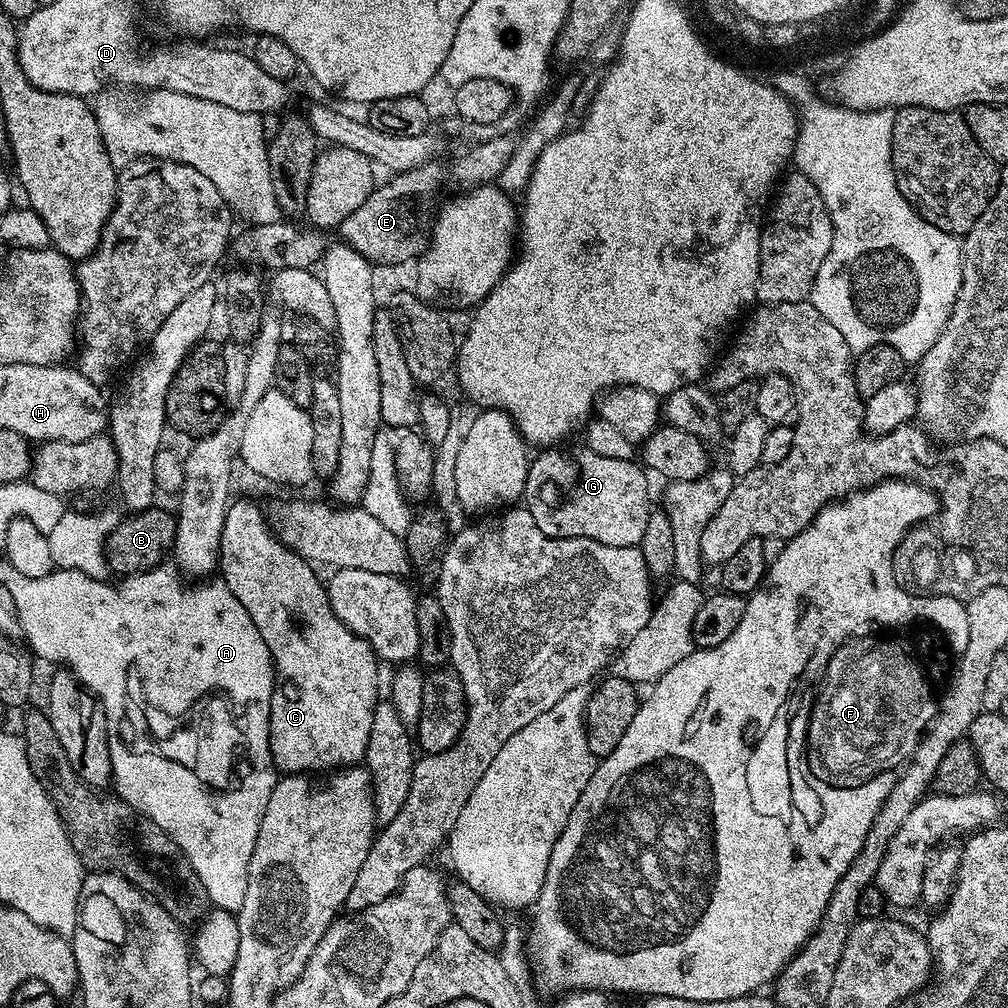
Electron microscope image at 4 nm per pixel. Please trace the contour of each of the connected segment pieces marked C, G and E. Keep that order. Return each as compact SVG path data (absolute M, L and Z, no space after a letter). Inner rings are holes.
M233 499L228 505L228 513L224 519L224 529L220 539L220 550L218 553L218 572L226 586L234 594L237 605L250 618L254 618L254 626L258 626L258 634L262 634L262 642L272 655L272 663L276 669L276 689L272 691L270 698L270 750L272 751L272 760L276 763L277 773L280 774L324 774L329 770L339 770L349 766L356 766L361 763L366 754L366 746L370 742L370 722L374 722L374 710L378 703L376 697L376 687L380 684L380 668L378 657L358 634L354 634L334 614L334 610L328 601L328 589L323 579L316 577L317 569L309 561L293 552L291 548L280 540L275 531L270 527L270 520L264 517L264 512L252 500Z
M548 446L537 451L540 453L537 456L535 454L528 466L528 480L525 482L522 500L528 513L534 518L538 530L556 540L586 538L602 542L602 546L637 547L642 533L646 530L646 518L650 511L645 469L632 460L604 458L585 446L564 447L568 446Z
M431 162L421 168L393 175L389 184L382 183L339 225L341 239L367 258L374 266L394 266L422 256L430 243L422 224L433 211L432 199L444 184L444 168ZM432 208L432 209L431 209ZM424 232L424 234L423 234Z

